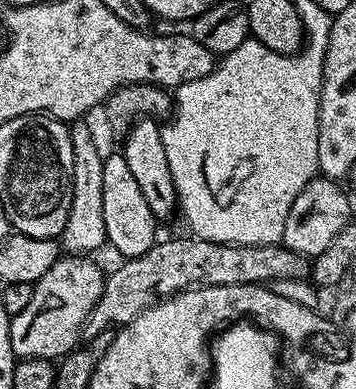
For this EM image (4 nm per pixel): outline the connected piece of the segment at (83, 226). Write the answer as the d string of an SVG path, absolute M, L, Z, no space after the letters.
M77 121L69 127L71 137L71 209L67 213L67 225L61 230L59 242L70 255L92 256L106 246L103 225L103 161L105 155L97 148L93 135L85 121Z

